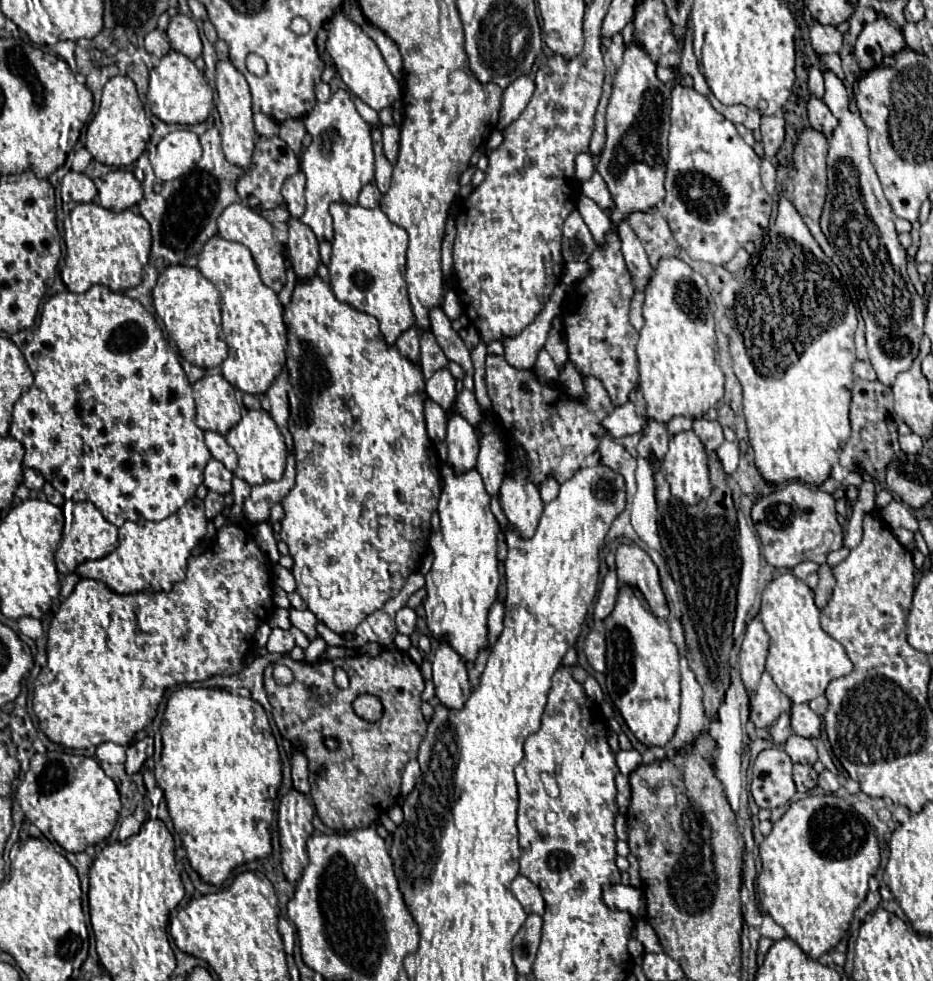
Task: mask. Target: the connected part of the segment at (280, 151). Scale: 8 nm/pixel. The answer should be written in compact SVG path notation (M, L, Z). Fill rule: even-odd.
M277 135L269 139L259 139L253 151L253 163L255 165L249 171L245 171L237 183L237 193L241 201L249 205L251 209L273 209L281 205L283 203L283 197L281 197L283 181L295 175L295 171L299 171L299 159L295 151Z

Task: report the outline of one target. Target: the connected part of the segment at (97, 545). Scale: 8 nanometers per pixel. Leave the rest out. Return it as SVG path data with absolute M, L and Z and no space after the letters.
M71 499L65 500L62 511L64 517L63 539L61 539L61 547L55 553L55 563L57 563L59 573L63 573L63 575L73 573L81 563L91 561L91 559L101 559L117 547L118 528L111 525L91 501L73 503Z

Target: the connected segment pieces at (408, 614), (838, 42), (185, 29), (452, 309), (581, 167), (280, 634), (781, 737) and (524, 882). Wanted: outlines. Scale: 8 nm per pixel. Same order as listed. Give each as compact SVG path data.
M403 607L401 611L397 611L397 617L395 617L395 625L397 625L397 631L403 633L403 635L411 635L413 629L416 628L417 614L413 609L409 607Z
M815 23L811 29L811 47L815 49L817 55L839 53L843 47L843 37L835 27Z
M181 13L175 15L169 23L167 35L169 35L171 47L177 53L183 53L191 61L195 61L201 55L201 49L203 49L201 47L201 37L199 37L199 31L197 31L197 25L195 25L193 19L189 19Z
M447 291L447 293L445 293L445 299L443 299L443 311L445 311L445 315L447 315L451 321L455 321L455 319L461 317L463 307L461 307L461 303L459 303L455 291Z
M581 153L577 157L577 179L579 181L587 181L587 179L591 179L593 173L595 173L595 165L591 161L591 155L589 153Z
M273 629L267 641L267 651L269 653L289 653L295 647L295 639L291 637L289 631L283 629Z
M783 713L783 715L781 715L781 717L771 725L769 733L771 733L771 737L773 737L773 741L775 741L777 745L783 745L783 743L787 741L787 737L793 735L789 713Z
M517 875L511 883L511 891L513 895L519 899L519 903L523 905L525 913L537 913L537 915L543 915L545 911L545 901L539 893L539 887L533 885L527 877L523 875Z

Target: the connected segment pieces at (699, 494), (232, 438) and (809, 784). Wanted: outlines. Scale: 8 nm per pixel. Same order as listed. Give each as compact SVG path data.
M693 431L671 437L669 451L661 465L669 473L665 479L671 485L673 497L693 505L711 495L707 453Z
M247 411L243 419L227 433L227 443L235 449L239 457L239 467L235 469L235 477L243 479L245 483L259 485L267 481L279 481L285 471L285 459L287 459L287 447L283 441L283 435L271 415L267 411Z
M795 765L793 767L793 779L797 785L799 793L807 793L817 785L817 773L813 771L811 765Z

